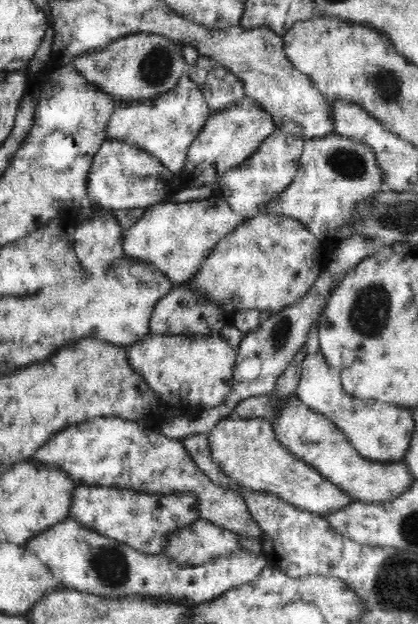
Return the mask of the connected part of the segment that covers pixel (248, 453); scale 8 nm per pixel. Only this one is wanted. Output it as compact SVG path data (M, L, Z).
M224 418L207 434L207 438L213 462L221 466L229 479L239 482L246 490L275 494L292 506L321 516L339 511L353 502L347 493L321 476L313 466L283 447L272 423L265 418Z

